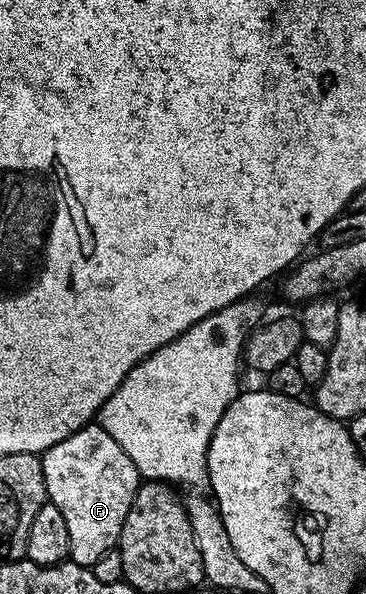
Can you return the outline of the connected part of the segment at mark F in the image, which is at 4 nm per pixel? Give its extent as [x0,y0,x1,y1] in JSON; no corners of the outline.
[41,422,139,569]

